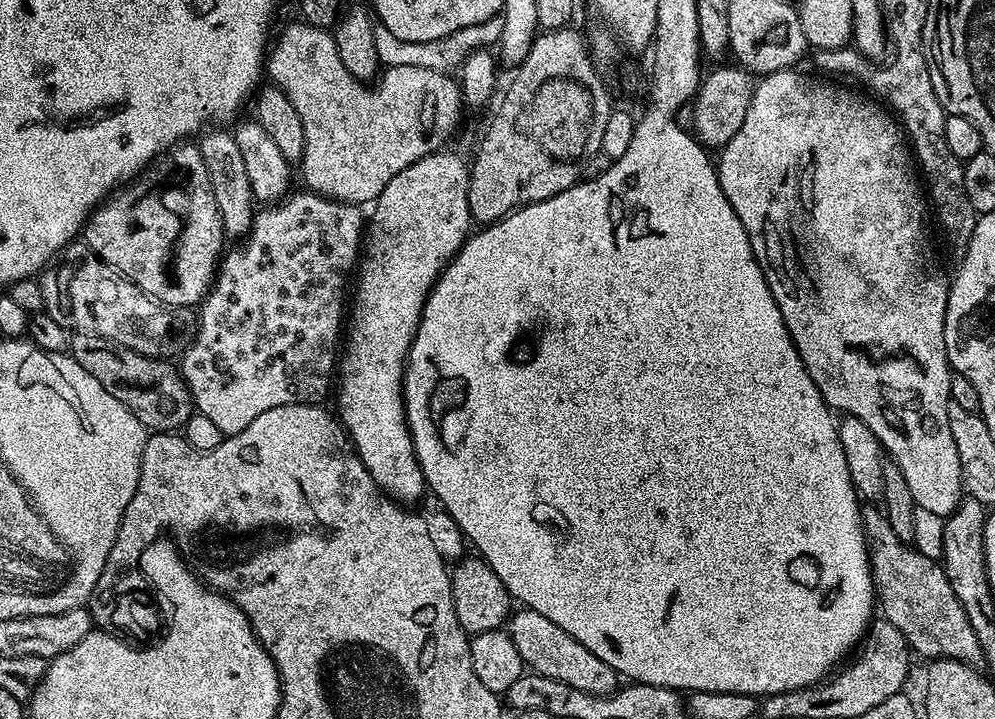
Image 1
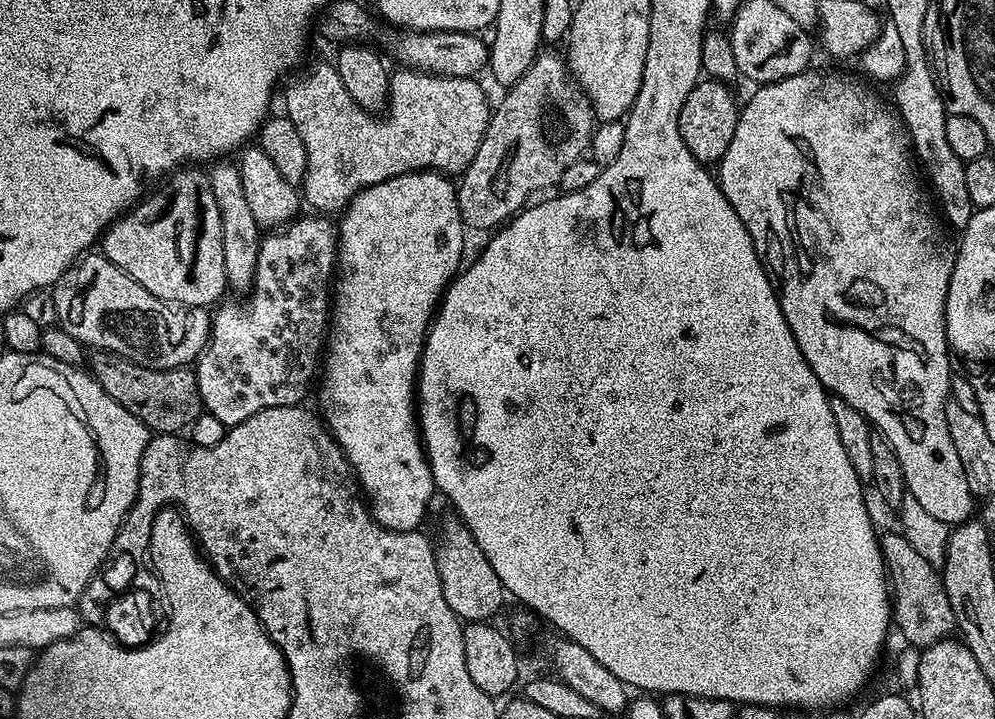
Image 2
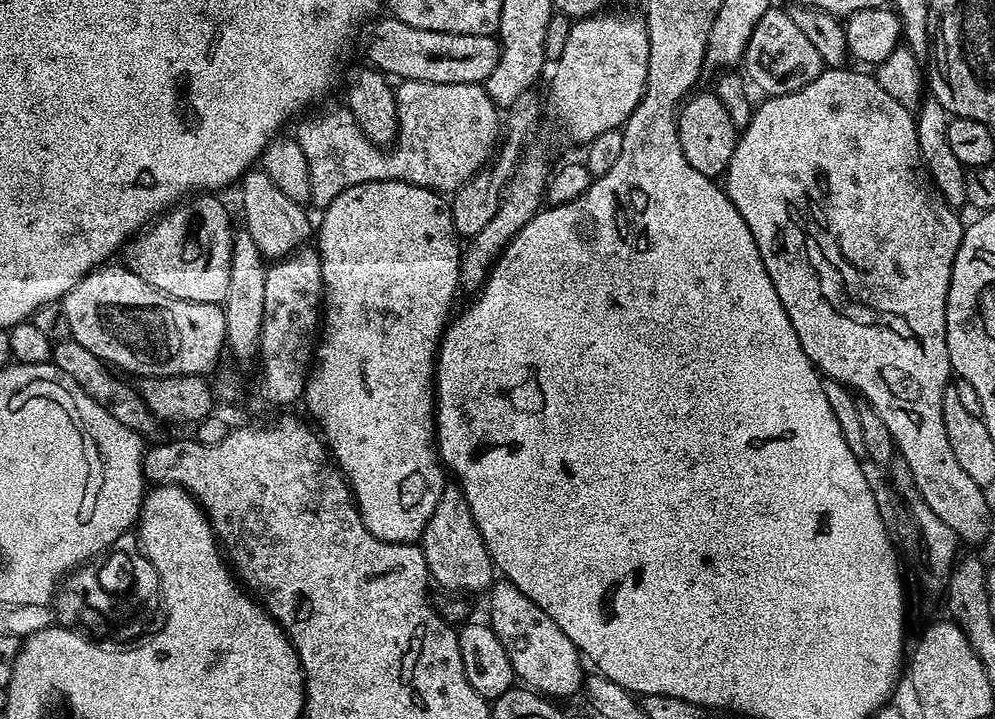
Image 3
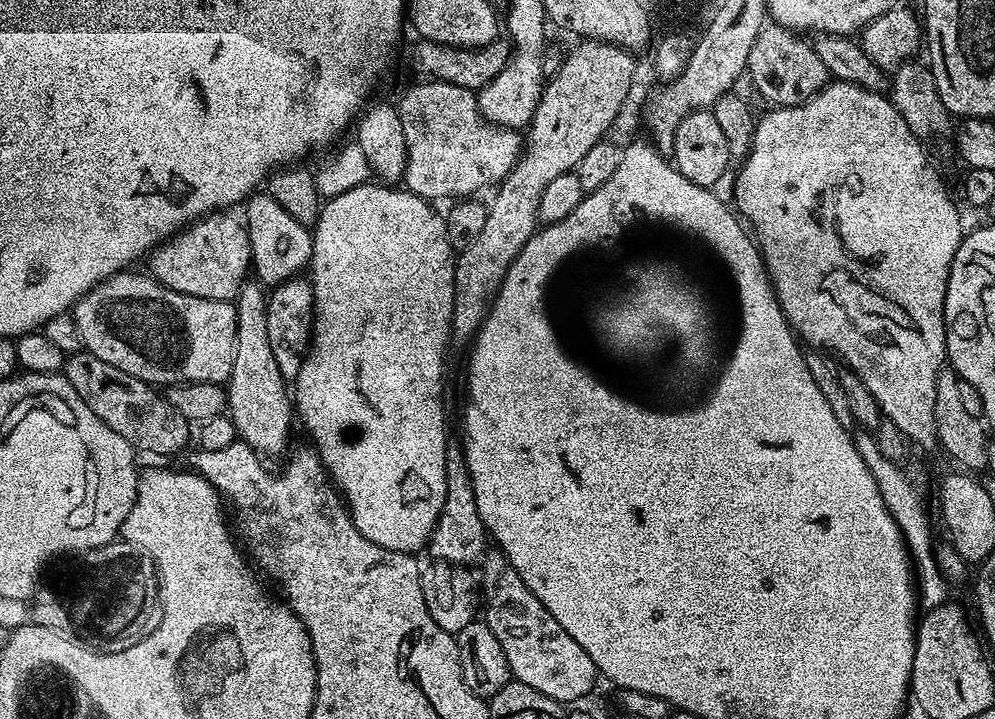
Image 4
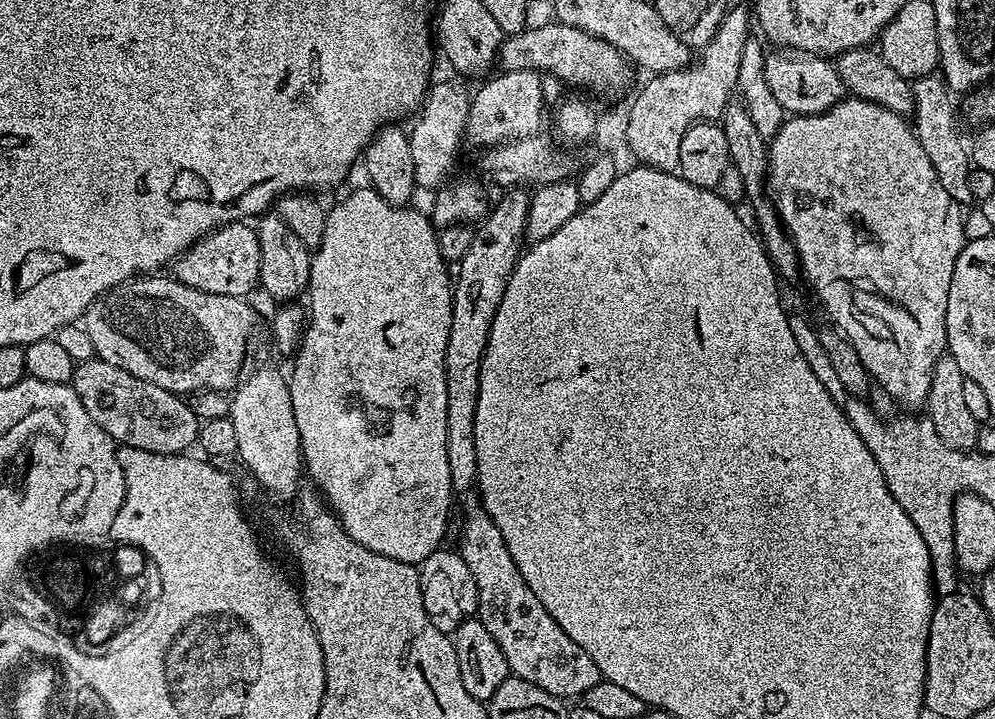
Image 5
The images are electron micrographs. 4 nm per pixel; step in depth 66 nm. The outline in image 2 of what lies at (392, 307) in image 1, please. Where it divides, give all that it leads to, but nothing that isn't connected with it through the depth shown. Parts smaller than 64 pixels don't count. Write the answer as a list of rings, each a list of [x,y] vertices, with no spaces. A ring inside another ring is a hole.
[[[407,172],[401,176],[395,176],[390,178],[386,182],[378,182],[374,186],[370,186],[366,190],[359,192],[354,199],[349,200],[348,207],[343,209],[342,215],[338,220],[338,279],[334,284],[334,303],[330,308],[330,327],[326,333],[326,351],[322,356],[322,375],[318,380],[318,392],[320,388],[320,408],[319,411],[322,413],[322,419],[325,424],[328,425],[328,431],[332,433],[332,437],[340,443],[340,449],[344,451],[344,457],[348,459],[348,464],[351,466],[353,472],[356,473],[357,481],[362,489],[363,495],[366,497],[366,503],[372,510],[372,516],[376,519],[377,524],[381,524],[384,528],[389,528],[395,532],[415,532],[421,527],[420,523],[424,520],[424,515],[428,512],[428,503],[431,502],[432,496],[436,492],[436,483],[432,477],[432,468],[428,464],[428,454],[424,450],[424,441],[420,434],[420,426],[418,423],[418,397],[416,394],[416,381],[418,379],[418,373],[420,370],[420,355],[424,349],[424,339],[428,336],[428,327],[432,325],[432,317],[436,315],[440,301],[444,299],[444,292],[447,290],[449,284],[456,279],[458,273],[461,271],[462,263],[460,259],[464,256],[464,235],[466,235],[466,229],[462,218],[460,217],[460,211],[458,210],[458,198],[456,197],[456,184],[453,183],[445,173],[443,172]]]

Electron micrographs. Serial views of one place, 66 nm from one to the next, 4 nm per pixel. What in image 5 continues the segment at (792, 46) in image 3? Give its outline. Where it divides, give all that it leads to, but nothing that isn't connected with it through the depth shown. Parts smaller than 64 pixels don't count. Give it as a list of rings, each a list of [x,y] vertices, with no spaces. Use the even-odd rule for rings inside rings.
[[[772,50],[767,53],[764,57],[764,69],[766,70],[766,86],[770,86],[770,94],[774,94],[774,98],[778,98],[778,106],[784,108],[785,113],[791,114],[792,116],[813,116],[814,114],[822,114],[826,110],[830,110],[838,101],[845,99],[846,89],[842,78],[836,72],[835,63],[831,59],[823,58],[820,56],[809,56],[807,54],[793,54],[788,50]]]

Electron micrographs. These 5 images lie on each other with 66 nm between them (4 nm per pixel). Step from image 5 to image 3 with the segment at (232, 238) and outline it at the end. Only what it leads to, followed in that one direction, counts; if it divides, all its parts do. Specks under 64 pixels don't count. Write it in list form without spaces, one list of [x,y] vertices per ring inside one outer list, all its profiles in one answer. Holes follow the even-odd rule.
[[[196,194],[167,209],[159,218],[151,221],[136,233],[122,249],[123,263],[142,282],[150,282],[154,290],[182,298],[186,302],[206,302],[223,305],[226,286],[230,286],[230,260],[232,258],[233,229],[228,229],[228,212],[216,194]]]

